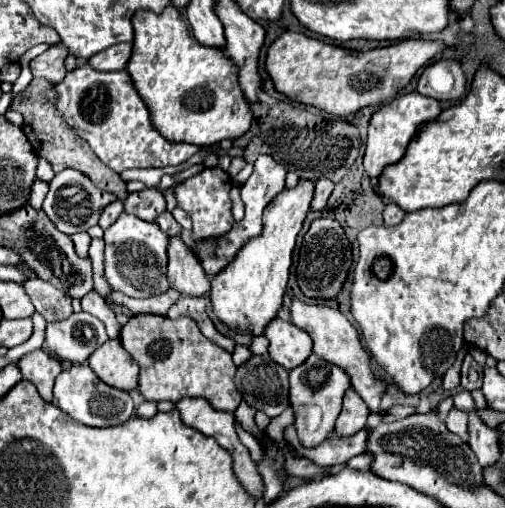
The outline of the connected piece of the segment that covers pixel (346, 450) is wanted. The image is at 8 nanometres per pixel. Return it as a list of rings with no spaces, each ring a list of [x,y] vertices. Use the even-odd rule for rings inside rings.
[[[295,425],[285,427],[283,439],[301,457],[313,461],[315,465],[319,465],[319,467],[333,467],[337,463],[345,463],[347,459],[351,459],[355,455],[365,453],[365,447],[367,447],[367,429],[363,429],[363,431],[355,433],[355,435],[349,435],[349,437],[341,437],[335,431],[331,431],[325,441],[321,441],[317,447],[311,447],[311,449],[309,447],[303,447],[299,443]]]

